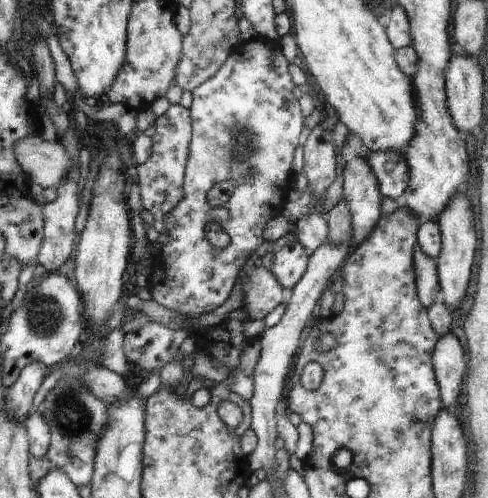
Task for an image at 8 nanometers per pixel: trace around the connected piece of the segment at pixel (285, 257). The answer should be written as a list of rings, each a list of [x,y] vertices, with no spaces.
[[[288,242],[281,249],[275,250],[274,255],[270,273],[283,288],[293,289],[307,269],[309,253],[301,243]]]

